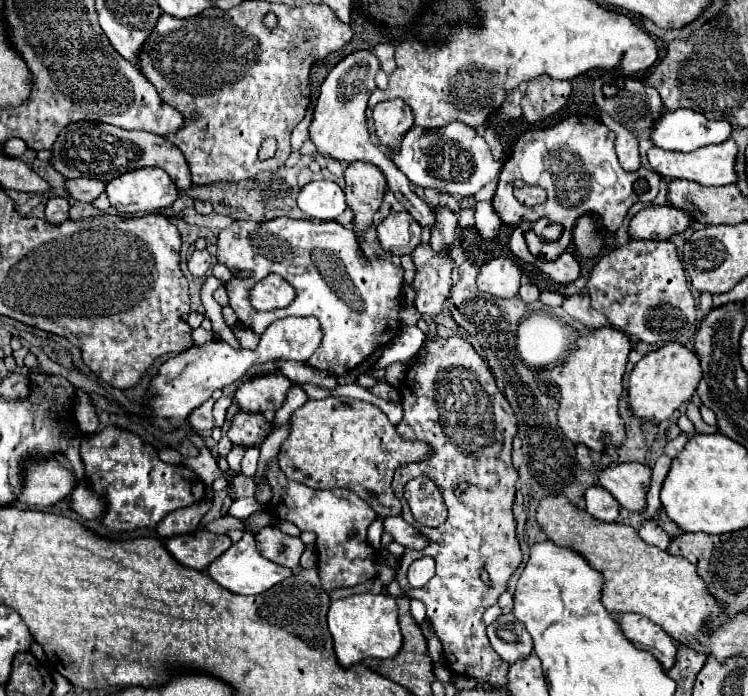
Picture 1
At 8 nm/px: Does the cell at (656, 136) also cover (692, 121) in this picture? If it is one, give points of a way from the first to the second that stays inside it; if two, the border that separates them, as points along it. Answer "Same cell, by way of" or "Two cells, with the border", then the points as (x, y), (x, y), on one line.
Same cell, by way of (674, 125)

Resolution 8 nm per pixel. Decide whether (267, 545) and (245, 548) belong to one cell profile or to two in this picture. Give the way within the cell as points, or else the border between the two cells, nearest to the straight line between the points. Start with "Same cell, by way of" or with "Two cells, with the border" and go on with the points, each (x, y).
Two cells, with the border (256, 533), (256, 549), (259, 551), (259, 554), (261, 554), (261, 556), (264, 556), (267, 560), (270, 560), (275, 564), (297, 570)

